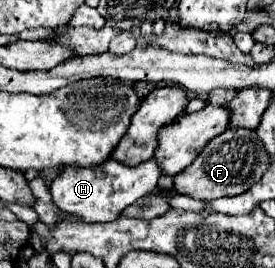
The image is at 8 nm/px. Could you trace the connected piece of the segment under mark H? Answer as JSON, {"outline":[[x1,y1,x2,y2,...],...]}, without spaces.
{"outline":[[114,159,104,161,94,169,70,169,66,167,50,185,52,201,68,213,80,215,86,223,114,221,128,205,156,189,160,177,160,167,156,159,140,163,138,167,126,167]]}

